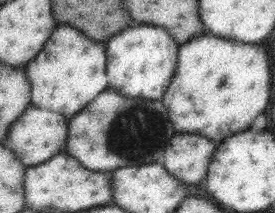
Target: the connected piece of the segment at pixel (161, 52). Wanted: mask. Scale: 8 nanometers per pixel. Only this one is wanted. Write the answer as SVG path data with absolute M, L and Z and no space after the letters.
M134 23L131 28L123 29L121 32L113 35L111 40L106 41L105 43L107 48L107 74L109 76L109 87L117 90L117 92L120 92L121 94L125 94L125 96L129 96L129 98L137 98L140 96L141 98L148 98L151 100L162 100L165 96L165 91L167 91L167 87L171 84L173 73L175 73L175 67L177 67L180 44L175 42L175 38L173 38L173 36L171 36L171 34L169 34L167 30L161 26L153 26L145 23L135 26Z

